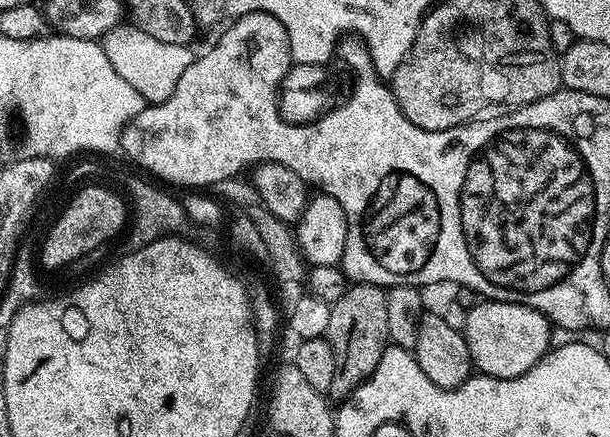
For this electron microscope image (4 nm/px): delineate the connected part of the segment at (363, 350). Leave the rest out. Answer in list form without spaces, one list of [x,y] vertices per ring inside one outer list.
[[[355,282],[348,285],[341,300],[331,303],[325,337],[337,360],[337,372],[333,372],[333,384],[329,391],[332,399],[342,400],[355,390],[373,372],[373,368],[377,368],[377,360],[381,360],[387,350],[390,336],[387,293],[384,287]]]

